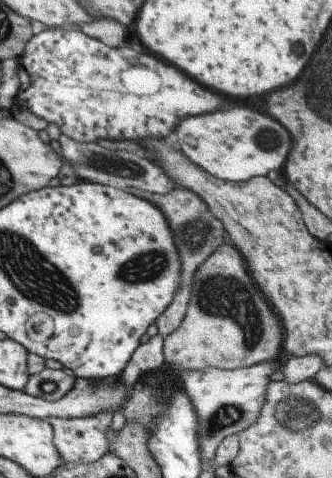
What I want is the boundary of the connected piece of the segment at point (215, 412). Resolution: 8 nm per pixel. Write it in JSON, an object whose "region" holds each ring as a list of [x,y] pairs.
{"region":[[[265,361],[247,368],[223,370],[220,368],[204,368],[202,370],[182,369],[178,377],[182,386],[195,403],[201,419],[201,454],[203,462],[214,459],[220,444],[228,437],[256,425],[263,412],[263,404],[270,385],[270,373],[278,370],[282,361]]]}

